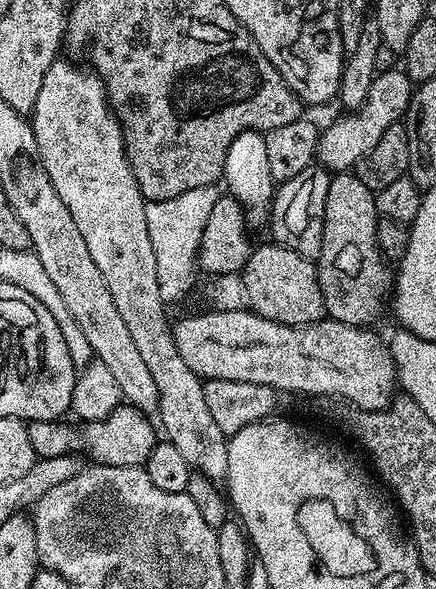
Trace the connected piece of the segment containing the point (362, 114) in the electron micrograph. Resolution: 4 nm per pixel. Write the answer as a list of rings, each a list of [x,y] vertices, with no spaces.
[[[380,70],[375,78],[370,80],[370,85],[369,97],[359,106],[358,111],[343,113],[340,119],[335,119],[328,127],[322,128],[317,159],[332,173],[350,172],[363,160],[365,153],[369,153],[369,149],[373,149],[373,145],[381,141],[385,129],[389,129],[389,125],[400,122],[406,116],[413,90],[411,78],[407,76],[406,71]]]

